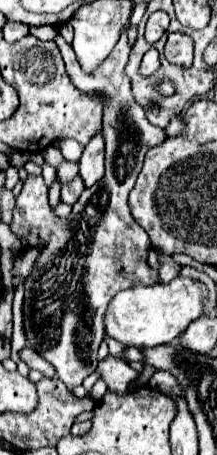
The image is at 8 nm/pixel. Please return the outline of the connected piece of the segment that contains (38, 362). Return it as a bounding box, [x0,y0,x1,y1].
[21,348,50,377]

